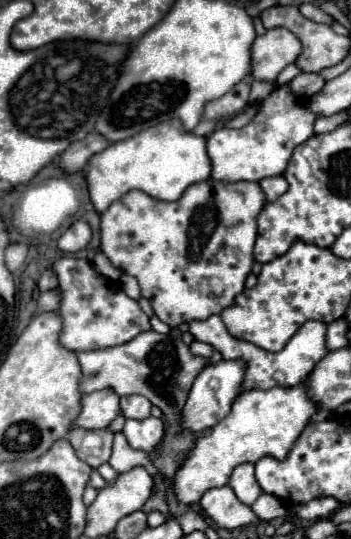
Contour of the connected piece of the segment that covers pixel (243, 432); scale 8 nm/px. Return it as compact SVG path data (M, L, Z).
M304 384L296 388L270 388L270 390L248 390L242 392L234 404L230 414L220 420L210 434L196 438L194 448L176 470L172 478L172 488L178 504L192 506L196 504L206 490L212 486L224 486L232 474L232 470L240 464L254 464L262 456L274 456L284 460L310 416L316 412L314 404L308 400Z

